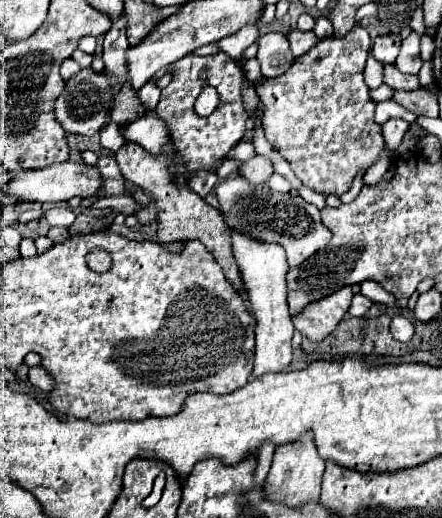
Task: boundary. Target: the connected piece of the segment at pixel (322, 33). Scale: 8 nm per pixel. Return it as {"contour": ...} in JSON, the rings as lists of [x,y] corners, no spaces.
{"contour":[[[319,17],[315,19],[315,27],[313,32],[318,38],[322,39],[330,37],[333,34],[333,27],[331,22],[326,17]]]}

